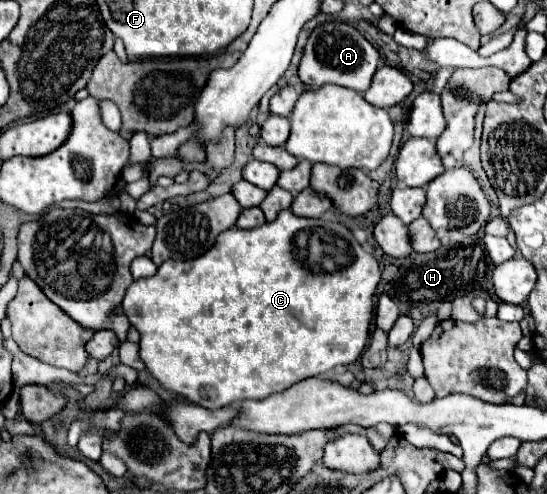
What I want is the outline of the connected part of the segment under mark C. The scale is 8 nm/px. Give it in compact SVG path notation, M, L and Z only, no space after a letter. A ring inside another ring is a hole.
M281 210L273 222L265 222L259 228L253 228L253 230L229 228L227 232L221 232L221 236L217 236L217 242L195 260L163 262L153 276L135 280L127 288L127 294L121 302L121 306L123 306L123 312L129 318L129 322L141 334L139 358L143 360L147 370L157 378L157 382L165 390L169 390L197 406L213 410L213 408L223 408L223 406L229 406L229 404L241 402L241 400L263 400L271 394L291 388L299 380L305 380L305 378L317 376L317 374L325 374L327 370L331 370L337 364L355 362L361 356L361 352L369 340L369 326L373 319L373 294L375 294L379 280L381 280L381 268L379 268L375 256L365 252L363 246L353 238L353 234L343 224L313 220L313 218L299 218L299 216L293 216L291 210Z

